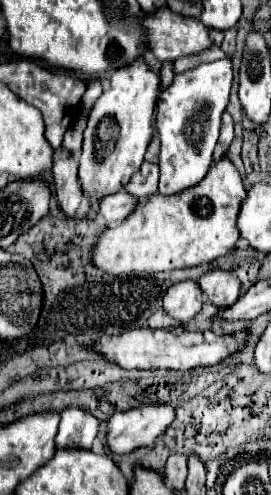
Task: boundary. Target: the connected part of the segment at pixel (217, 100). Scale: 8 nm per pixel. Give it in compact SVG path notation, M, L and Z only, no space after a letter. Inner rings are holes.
M220 59L200 63L198 67L174 75L172 85L158 99L156 129L160 135L160 195L176 195L184 189L196 187L212 165L212 151L218 141L220 117L228 105L228 95L234 81L232 61Z

